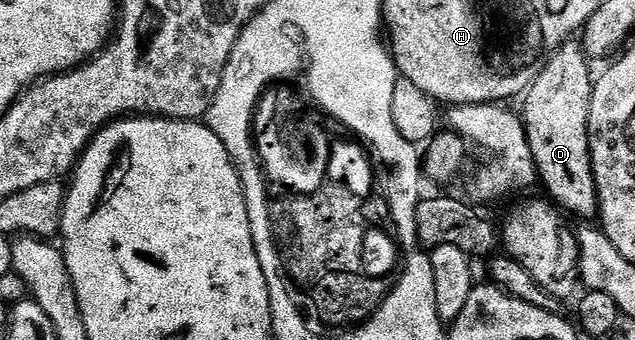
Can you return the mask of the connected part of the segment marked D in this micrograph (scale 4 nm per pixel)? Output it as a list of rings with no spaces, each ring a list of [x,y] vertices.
[[[579,43],[561,44],[543,61],[542,67],[533,75],[532,85],[522,97],[522,119],[528,145],[534,154],[539,183],[544,183],[545,190],[553,197],[548,196],[565,213],[581,216],[584,222],[595,221],[592,219],[600,212],[601,198],[596,189],[596,169],[592,160],[590,102],[594,72],[588,69],[588,63],[589,57]]]

